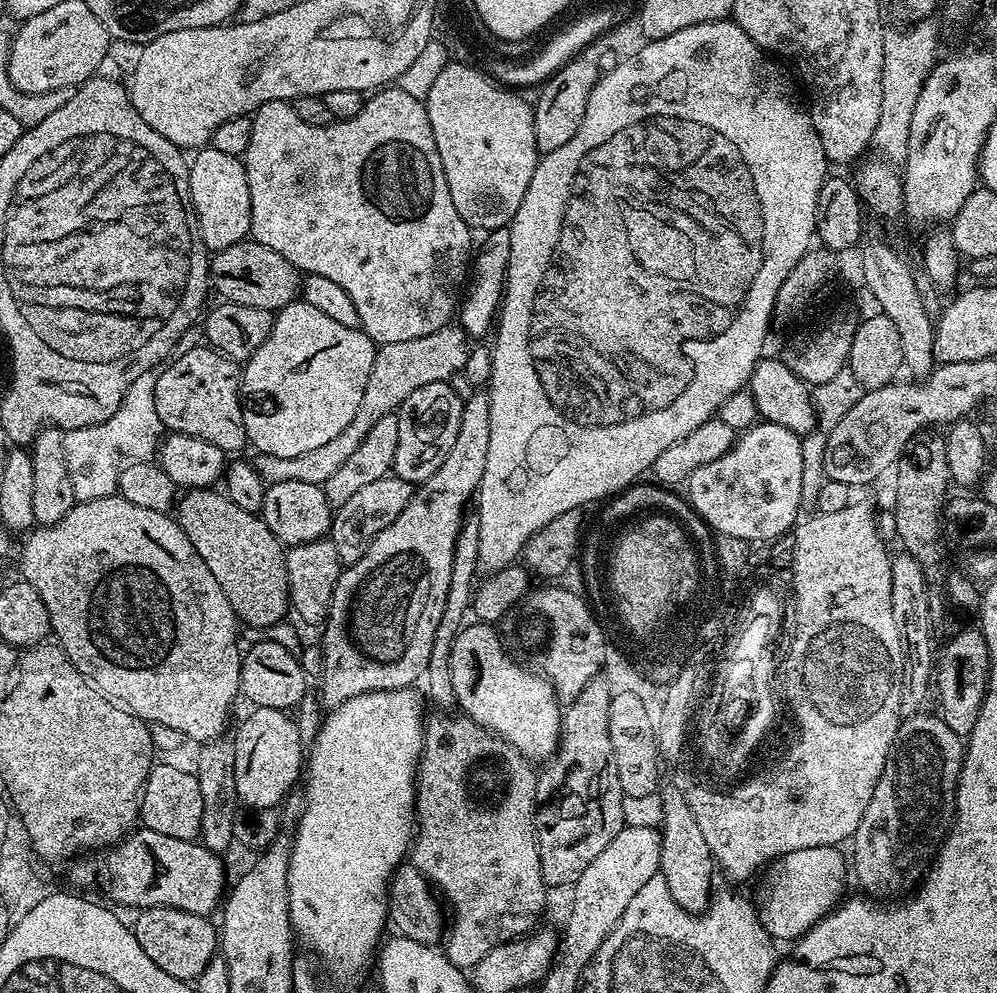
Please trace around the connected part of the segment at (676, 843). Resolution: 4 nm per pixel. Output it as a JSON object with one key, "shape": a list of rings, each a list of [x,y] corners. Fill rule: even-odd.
{"shape":[[[665,783],[662,791],[659,793],[662,802],[662,827],[659,829],[661,834],[661,862],[659,875],[664,877],[664,887],[670,890],[674,902],[682,906],[682,910],[693,914],[699,914],[708,909],[710,901],[713,899],[712,893],[712,868],[714,872],[714,861],[710,846],[706,846],[706,838],[702,838],[702,830],[694,818],[694,810],[686,802],[683,791],[674,785]]]}

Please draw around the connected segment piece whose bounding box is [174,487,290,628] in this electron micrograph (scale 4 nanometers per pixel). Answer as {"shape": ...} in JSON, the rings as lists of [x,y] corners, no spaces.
{"shape":[[[215,487],[211,488],[189,488],[179,497],[178,503],[174,508],[174,519],[182,526],[182,530],[186,534],[186,538],[190,538],[190,546],[194,546],[194,550],[198,550],[198,558],[202,558],[202,562],[206,562],[206,566],[210,570],[210,574],[214,574],[218,586],[222,586],[222,594],[226,594],[226,598],[230,602],[230,606],[236,611],[237,621],[253,624],[256,628],[268,628],[271,624],[276,624],[284,615],[289,615],[290,605],[288,603],[288,575],[286,574],[286,548],[280,543],[277,536],[270,530],[270,526],[266,526],[263,515],[247,513],[241,507],[236,506],[228,495]]]}

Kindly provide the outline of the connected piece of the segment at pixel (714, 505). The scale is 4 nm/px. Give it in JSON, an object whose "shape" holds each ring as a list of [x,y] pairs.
{"shape":[[[756,422],[752,427],[741,431],[732,443],[732,448],[722,454],[722,458],[714,458],[714,462],[706,462],[706,466],[698,466],[689,474],[686,481],[686,499],[693,510],[699,514],[708,528],[720,536],[740,539],[745,542],[760,540],[767,542],[780,529],[788,527],[793,513],[801,509],[802,494],[802,446],[801,437],[796,436],[786,426]]]}

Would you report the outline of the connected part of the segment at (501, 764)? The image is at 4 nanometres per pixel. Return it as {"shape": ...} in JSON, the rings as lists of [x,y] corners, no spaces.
{"shape":[[[437,711],[434,715],[436,716],[429,715],[424,722],[424,749],[420,752],[420,767],[416,770],[418,831],[415,833],[410,849],[410,863],[428,879],[429,884],[438,889],[439,895],[443,897],[450,909],[450,923],[447,925],[446,939],[442,944],[444,955],[450,962],[454,962],[454,966],[458,966],[462,970],[471,970],[478,962],[482,962],[482,958],[486,958],[486,954],[490,954],[490,950],[494,950],[499,944],[508,944],[512,940],[519,940],[520,937],[529,935],[539,925],[536,923],[539,922],[540,915],[544,912],[544,903],[548,900],[549,889],[542,878],[538,846],[536,845],[536,810],[538,807],[536,781],[538,772],[537,769],[532,769],[535,768],[533,761],[525,758],[514,745],[505,742],[501,736],[495,736],[493,732],[486,730],[470,717],[442,711]]]}

